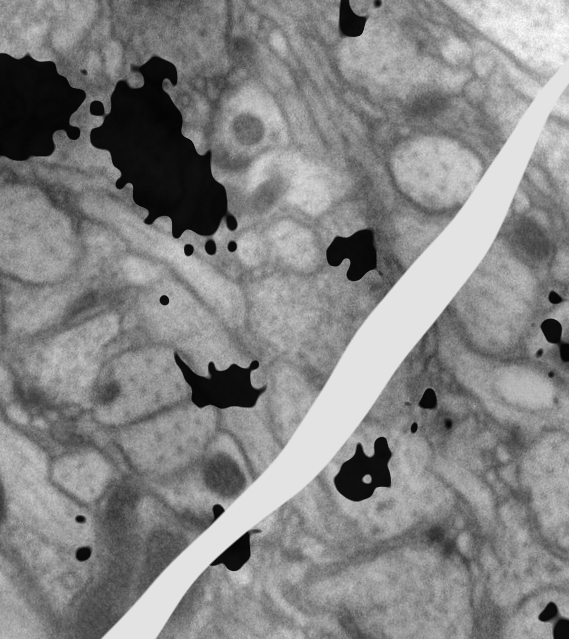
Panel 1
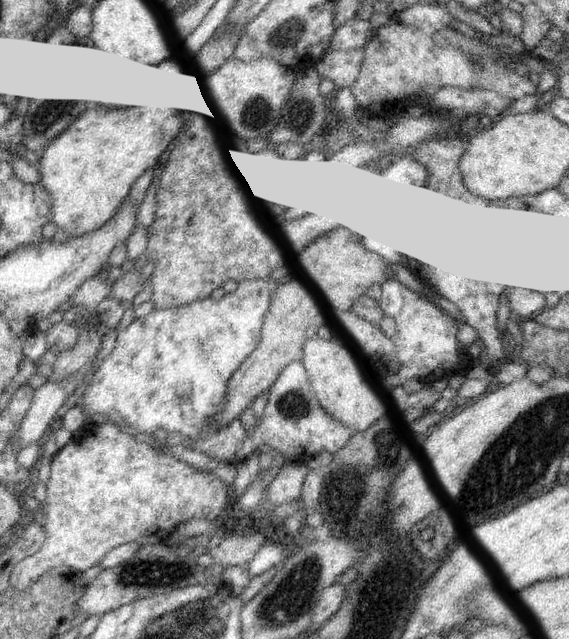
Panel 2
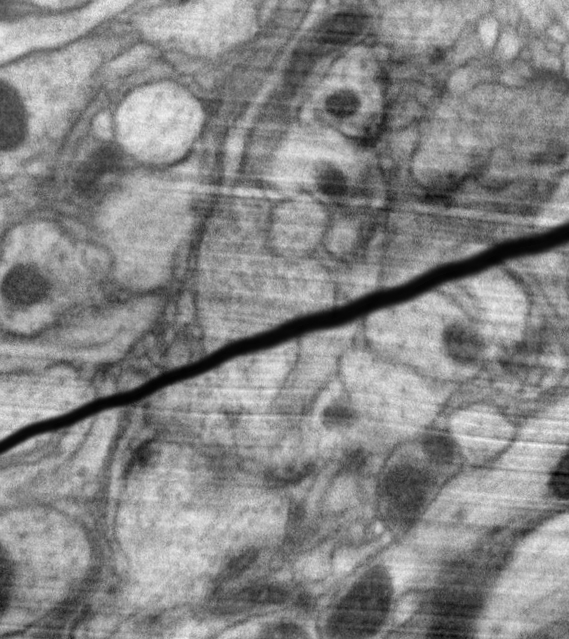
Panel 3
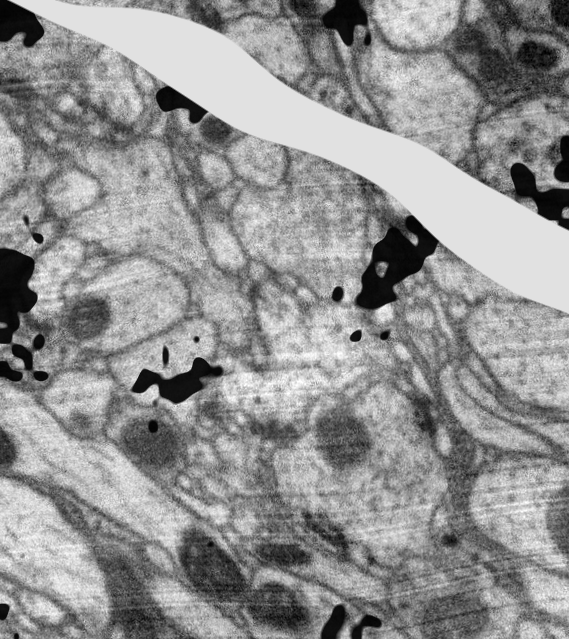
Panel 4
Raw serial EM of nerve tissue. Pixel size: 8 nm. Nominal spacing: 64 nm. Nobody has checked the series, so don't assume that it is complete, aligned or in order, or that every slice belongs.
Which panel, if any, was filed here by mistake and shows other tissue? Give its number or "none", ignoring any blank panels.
none

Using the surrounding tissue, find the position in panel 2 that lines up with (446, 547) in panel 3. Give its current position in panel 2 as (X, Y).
(384, 539)

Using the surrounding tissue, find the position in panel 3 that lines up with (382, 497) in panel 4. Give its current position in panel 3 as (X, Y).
(177, 540)

